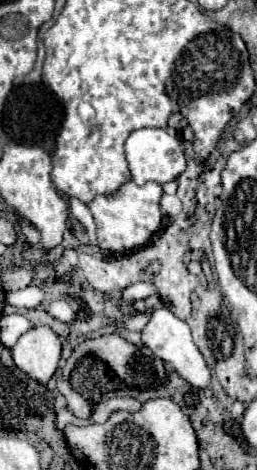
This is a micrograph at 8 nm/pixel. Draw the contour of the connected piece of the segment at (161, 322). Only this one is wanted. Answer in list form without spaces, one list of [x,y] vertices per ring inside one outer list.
[[[161,306],[161,308],[155,308],[149,312],[149,322],[141,330],[141,340],[157,358],[161,358],[169,366],[173,366],[173,370],[177,370],[181,374],[181,378],[187,380],[191,386],[207,388],[207,384],[211,380],[211,370],[209,370],[203,354],[199,352],[199,348],[195,346],[187,322],[179,320],[167,306]]]

